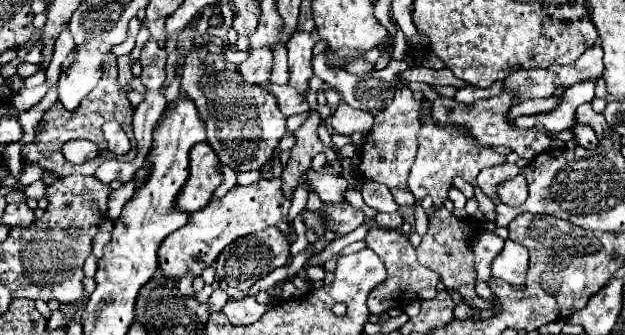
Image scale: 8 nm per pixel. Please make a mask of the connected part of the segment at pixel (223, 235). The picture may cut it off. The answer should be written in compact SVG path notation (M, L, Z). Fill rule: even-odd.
M262 179L252 185L236 185L230 193L226 193L220 201L210 201L204 209L190 215L190 221L180 229L174 231L164 239L160 245L160 271L166 277L182 277L186 271L194 271L194 275L200 275L204 267L212 265L218 257L218 253L230 245L234 239L242 235L250 235L254 231L266 229L270 225L288 227L288 209L292 205L292 199L288 199L282 191L282 179Z

